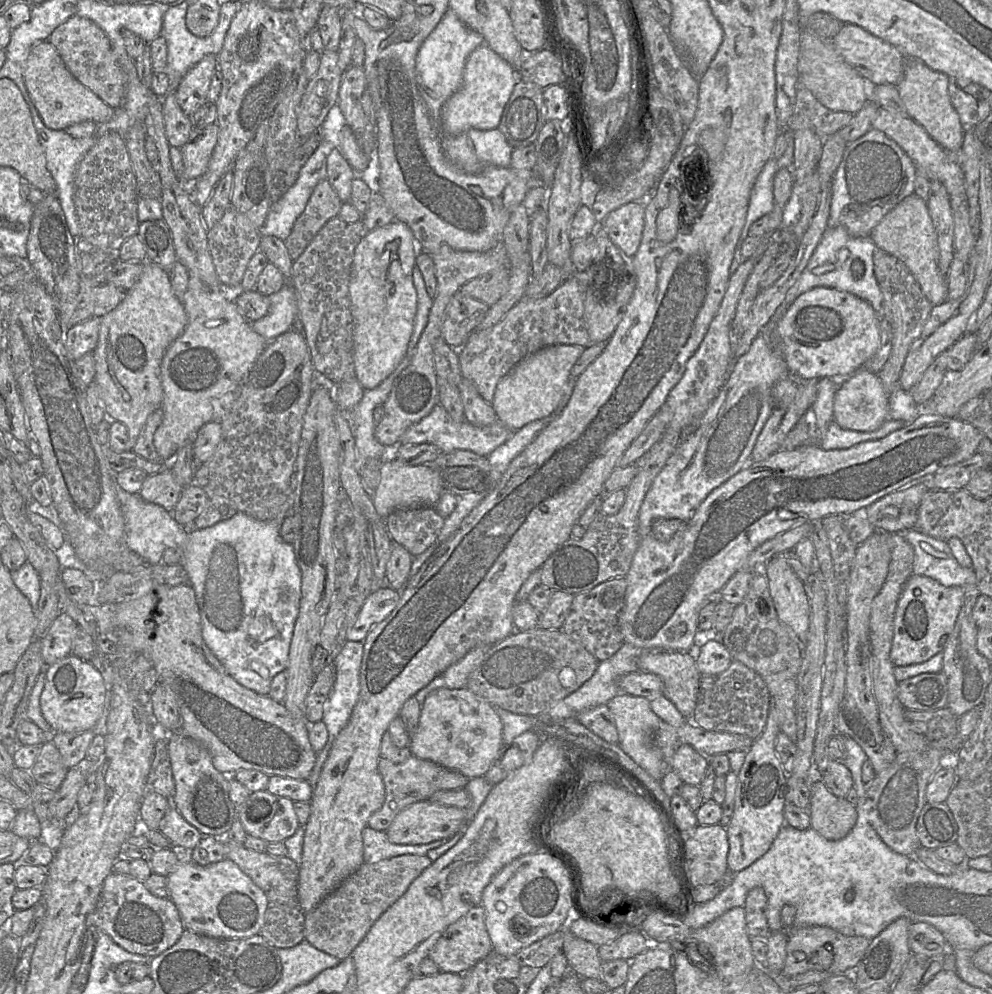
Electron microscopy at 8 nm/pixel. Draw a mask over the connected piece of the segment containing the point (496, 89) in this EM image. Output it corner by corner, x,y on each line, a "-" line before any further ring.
488,45
475,49
468,57
462,84
445,102
442,113
444,132
457,135
469,129
491,130
498,127
506,103
518,82
516,69

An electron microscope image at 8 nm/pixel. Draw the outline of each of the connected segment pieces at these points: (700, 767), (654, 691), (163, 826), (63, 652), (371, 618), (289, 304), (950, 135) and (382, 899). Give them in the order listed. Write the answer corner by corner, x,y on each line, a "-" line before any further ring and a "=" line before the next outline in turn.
691,745
680,746
672,760
671,770
673,770
685,784
699,786
706,768
708,757
697,752
=
640,670
620,677
618,686
622,693
643,697
648,701
664,696
663,680
658,675
=
173,805
166,810
158,831
170,841
172,848
193,850
202,839
201,833
=
61,612
42,637
41,653
45,665
51,665
71,654
71,647
78,630
77,623
=
382,587
371,593
364,602
355,624
346,629
346,641
363,642
371,628
384,621
395,609
400,591
=
289,280
277,293
267,297
270,300
267,315
250,323
255,332
270,342
295,326
298,306
=
907,57
904,65
904,76
897,85
907,115
920,124
929,136
945,151
958,152
962,148
964,129
960,118
953,107
948,93
949,77
927,67
918,59
=
402,855
362,864
313,910
305,913
304,939
316,949
346,959
374,922
394,904
433,862
428,856

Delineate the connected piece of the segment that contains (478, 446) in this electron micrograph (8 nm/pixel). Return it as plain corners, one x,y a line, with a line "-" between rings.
436,404
428,415
406,429
400,437
399,444
428,443
437,446
442,453
467,450
487,457
496,448
505,443
512,434
513,432
499,420
487,426
475,426
466,420
457,422
445,408
440,404

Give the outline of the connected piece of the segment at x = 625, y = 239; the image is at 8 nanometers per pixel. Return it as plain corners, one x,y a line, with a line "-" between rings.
629,202
610,212
600,226
624,256
631,259
640,246
644,222
644,202

